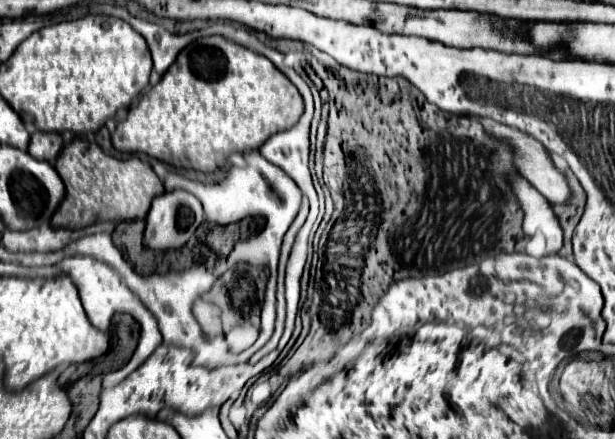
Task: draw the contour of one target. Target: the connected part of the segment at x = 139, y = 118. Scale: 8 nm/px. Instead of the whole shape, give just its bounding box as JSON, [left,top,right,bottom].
[113,35,303,171]

